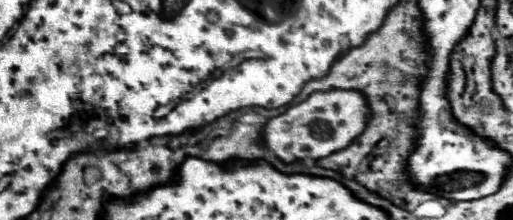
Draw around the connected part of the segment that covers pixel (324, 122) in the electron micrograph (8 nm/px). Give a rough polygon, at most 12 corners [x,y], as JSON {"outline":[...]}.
{"outline":[[358,91],[312,93],[262,127],[280,161],[348,147],[370,117]]}

